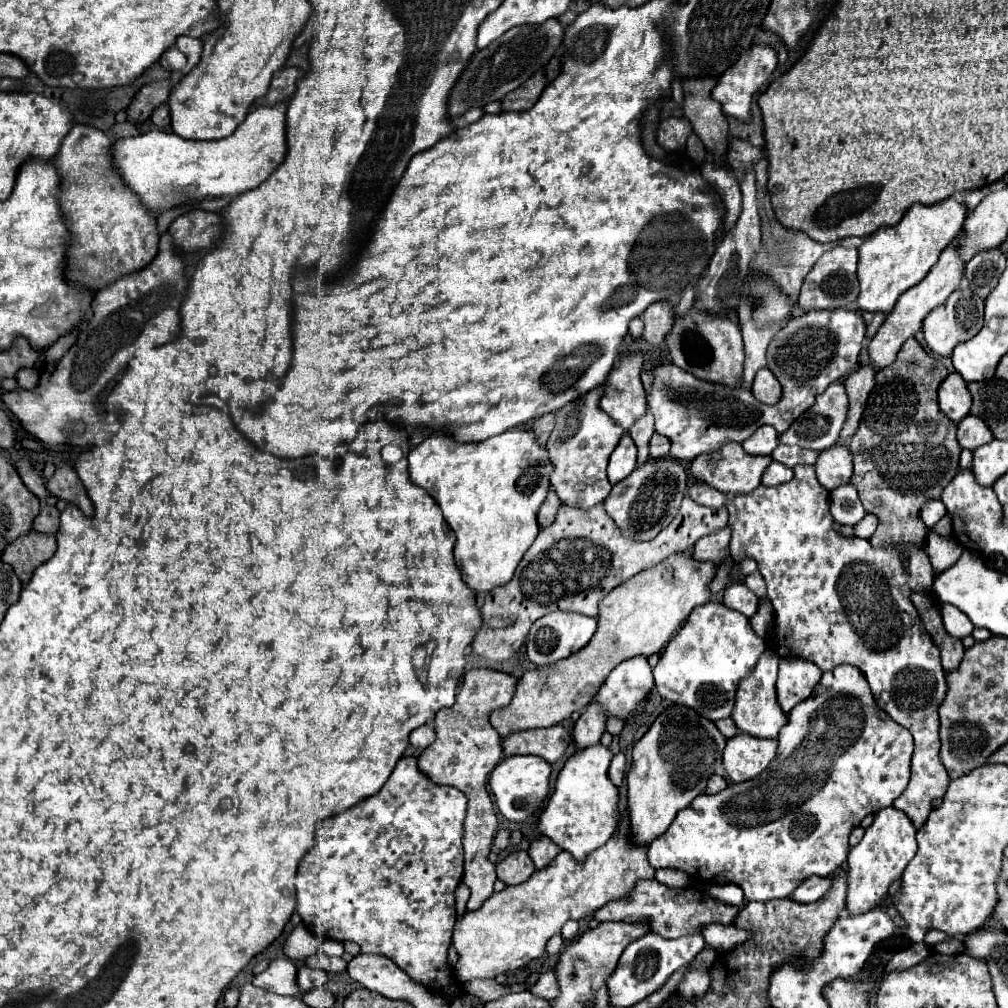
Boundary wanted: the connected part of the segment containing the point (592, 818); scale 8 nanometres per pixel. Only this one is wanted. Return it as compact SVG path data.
M601 744L579 750L567 758L557 776L555 790L537 822L539 834L547 836L561 850L569 852L577 862L583 862L593 850L601 848L613 836L619 822L619 790L607 774L611 758L613 754L609 748Z

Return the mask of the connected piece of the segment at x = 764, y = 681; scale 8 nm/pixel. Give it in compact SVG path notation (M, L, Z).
M767 650L759 662L757 668L743 680L737 688L737 698L735 698L735 708L731 712L731 718L739 732L757 736L757 738L777 738L779 730L787 724L787 714L781 712L781 706L777 704L775 696L775 680L777 680L777 664L779 656L771 650Z

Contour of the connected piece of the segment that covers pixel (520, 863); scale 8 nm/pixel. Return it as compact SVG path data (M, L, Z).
M523 850L509 854L507 858L503 858L497 864L497 876L507 886L515 886L515 884L525 882L533 872L535 872L535 866L533 866L529 854Z

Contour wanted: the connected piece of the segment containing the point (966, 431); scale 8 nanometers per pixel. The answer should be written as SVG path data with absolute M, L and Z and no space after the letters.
M967 416L967 418L963 418L959 422L957 440L959 440L961 448L975 450L975 448L991 442L993 440L993 434L987 428L987 424L983 420L979 420L979 416Z

